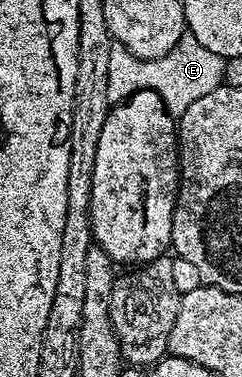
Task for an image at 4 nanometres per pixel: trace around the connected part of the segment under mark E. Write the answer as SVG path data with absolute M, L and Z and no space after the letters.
M191 36L180 38L175 48L161 58L139 58L131 54L121 42L113 42L110 48L110 72L106 75L106 96L109 103L119 104L140 90L153 90L158 92L158 96L163 100L168 113L172 115L173 119L178 120L186 112L186 108L190 108L190 104L194 104L194 100L202 100L202 96L206 96L209 92L214 92L218 87L225 85L225 61L225 58L218 56L216 50L202 48L202 44L198 44L198 40Z

